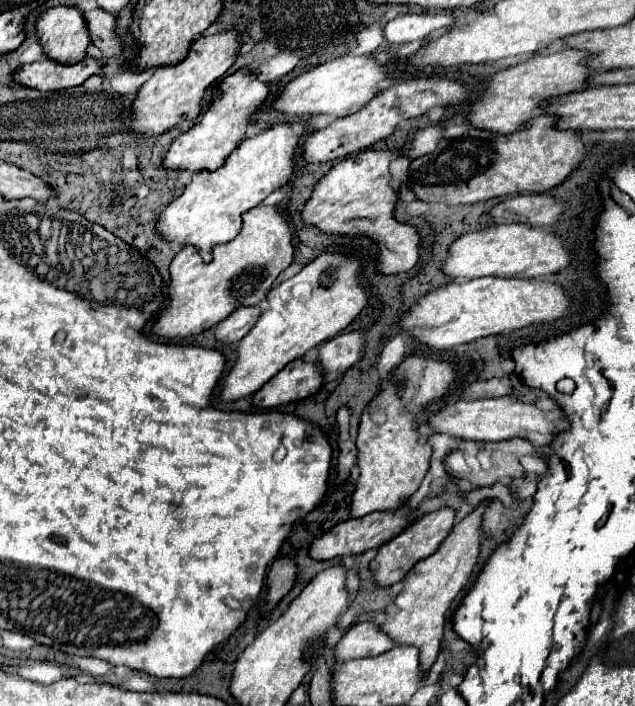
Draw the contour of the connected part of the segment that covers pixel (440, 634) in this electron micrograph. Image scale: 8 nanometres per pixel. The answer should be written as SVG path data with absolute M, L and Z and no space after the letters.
M478 507L478 511L472 511L470 515L460 521L450 537L440 545L440 549L418 561L414 569L406 575L406 587L396 597L398 613L388 615L388 619L382 623L382 631L386 631L390 637L398 639L400 645L414 645L420 649L420 661L422 667L430 667L436 661L436 655L440 653L442 639L444 639L444 623L446 613L452 607L454 599L466 589L472 571L478 563L480 547L482 547L482 517L486 507Z

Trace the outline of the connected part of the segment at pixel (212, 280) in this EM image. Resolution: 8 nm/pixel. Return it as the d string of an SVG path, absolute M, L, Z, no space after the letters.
M276 205L254 207L242 219L242 233L224 245L214 245L210 263L204 263L192 245L180 251L180 259L174 257L170 263L170 303L152 327L156 335L170 339L198 335L218 325L240 305L258 305L266 299L276 277L294 259L290 225Z

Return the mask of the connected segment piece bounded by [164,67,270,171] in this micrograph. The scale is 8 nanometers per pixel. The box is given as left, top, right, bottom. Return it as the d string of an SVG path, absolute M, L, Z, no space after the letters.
M242 67L236 73L228 75L220 83L218 93L216 93L212 105L208 107L208 111L204 113L204 117L200 121L196 121L186 133L182 133L178 139L172 141L172 145L166 153L164 165L168 169L192 169L192 171L220 169L224 165L226 157L244 139L252 117L256 115L260 105L266 101L268 93L270 93L270 83L260 81L254 75L254 71L250 71L248 67Z

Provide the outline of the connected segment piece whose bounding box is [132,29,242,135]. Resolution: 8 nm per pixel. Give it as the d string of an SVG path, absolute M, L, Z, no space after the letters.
M228 29L210 37L196 39L184 61L156 69L154 75L140 87L134 101L132 129L142 135L158 135L174 127L180 119L196 119L202 111L206 91L234 65L240 45L240 33L236 29Z

